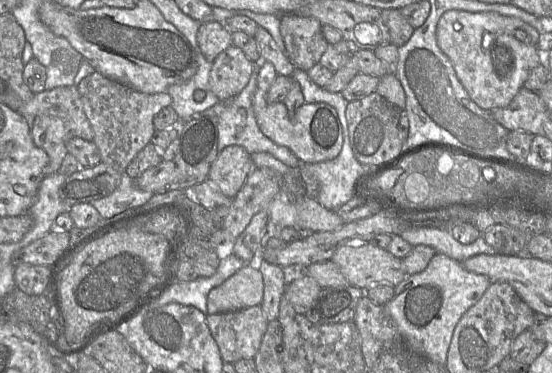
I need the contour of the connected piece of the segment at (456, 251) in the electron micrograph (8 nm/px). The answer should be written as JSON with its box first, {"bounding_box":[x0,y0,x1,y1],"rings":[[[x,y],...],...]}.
{"bounding_box":[400,227,498,262],"rings":[[[411,227],[400,236],[413,247],[431,246],[437,253],[447,255],[458,262],[478,254],[498,254],[495,248],[486,243],[482,235],[471,244],[462,244],[457,241],[449,229],[435,227]]]}

